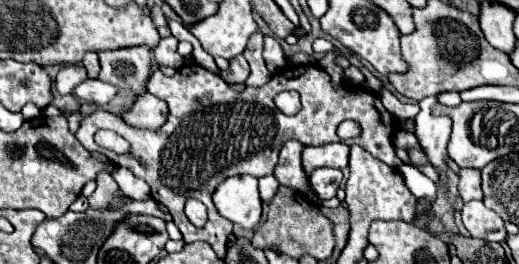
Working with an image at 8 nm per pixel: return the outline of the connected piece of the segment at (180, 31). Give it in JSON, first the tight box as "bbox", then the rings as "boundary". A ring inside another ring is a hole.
{"bbox":[169,20,199,44],"boundary":[[[169,20],[169,28],[171,28],[171,34],[173,34],[177,40],[189,40],[191,44],[199,44],[199,42],[195,40],[195,36],[193,36],[181,22]]]}

